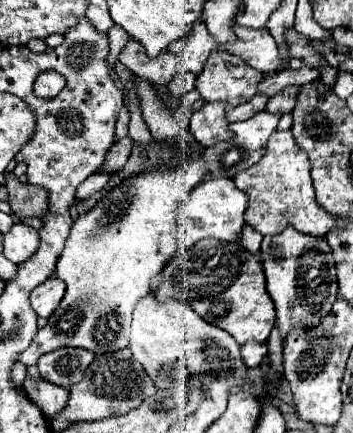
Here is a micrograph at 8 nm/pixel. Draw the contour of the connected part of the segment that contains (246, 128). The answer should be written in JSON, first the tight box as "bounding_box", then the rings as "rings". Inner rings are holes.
{"bounding_box":[19,111,281,367],"rings":[[[261,111],[247,121],[231,123],[231,141],[213,145],[203,155],[185,159],[177,169],[159,169],[125,179],[89,213],[81,215],[71,227],[55,267],[55,275],[67,283],[65,297],[49,317],[47,325],[37,331],[27,351],[19,355],[19,361],[25,367],[37,365],[41,355],[59,347],[81,347],[95,355],[127,347],[135,303],[143,293],[149,293],[151,279],[175,255],[175,217],[179,207],[187,201],[191,187],[195,187],[205,173],[233,177],[255,165],[265,155],[267,139],[277,129],[279,119],[281,115]]]}

